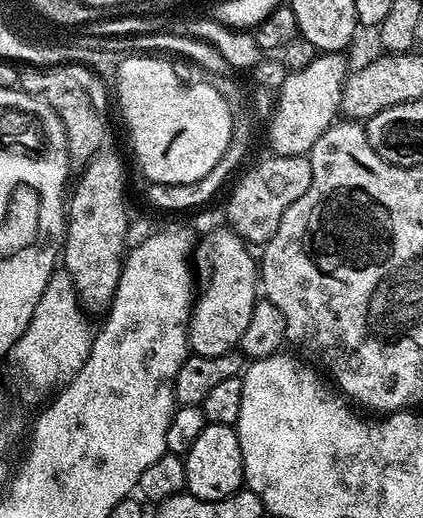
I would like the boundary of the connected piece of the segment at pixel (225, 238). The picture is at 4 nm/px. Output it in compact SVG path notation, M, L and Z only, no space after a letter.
M222 229L210 237L213 252L209 263L213 272L205 292L196 296L193 313L189 317L189 350L194 355L219 357L234 350L240 344L243 333L251 321L251 309L255 309L259 298L259 263L247 246L234 231Z

